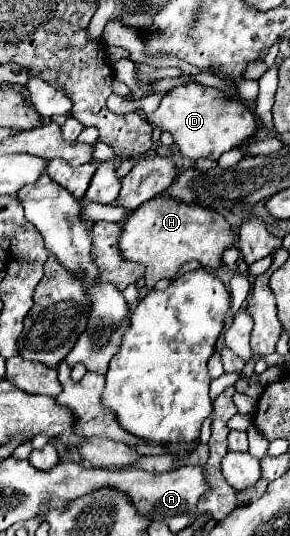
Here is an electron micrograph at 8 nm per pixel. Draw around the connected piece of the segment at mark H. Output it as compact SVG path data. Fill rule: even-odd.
M153 198L141 204L127 218L119 250L127 260L145 264L145 287L153 290L157 280L173 278L179 268L191 260L199 262L203 268L221 268L223 252L235 246L235 240L235 230L219 212L201 206L187 206L183 202L175 202L173 198Z

